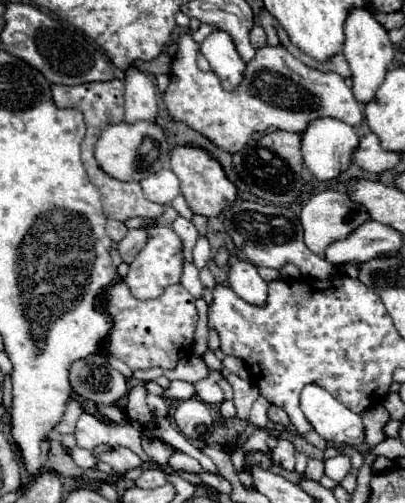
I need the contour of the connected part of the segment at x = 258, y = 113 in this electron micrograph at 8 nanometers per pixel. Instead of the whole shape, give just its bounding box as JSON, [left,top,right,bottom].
[163,33,363,153]

